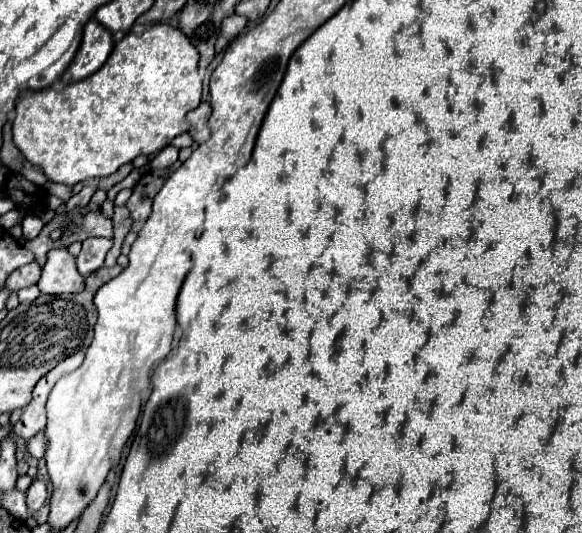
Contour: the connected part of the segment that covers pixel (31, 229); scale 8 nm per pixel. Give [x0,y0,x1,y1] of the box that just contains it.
[22,215,44,239]

